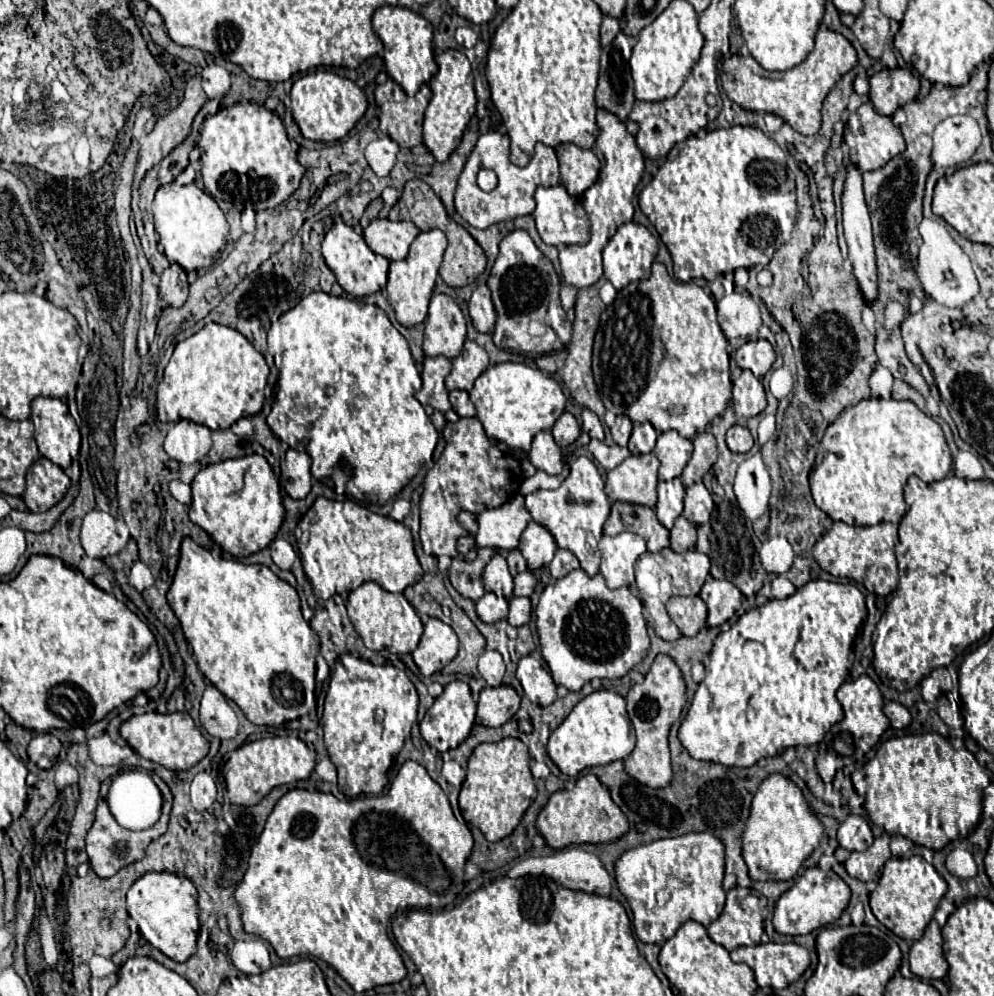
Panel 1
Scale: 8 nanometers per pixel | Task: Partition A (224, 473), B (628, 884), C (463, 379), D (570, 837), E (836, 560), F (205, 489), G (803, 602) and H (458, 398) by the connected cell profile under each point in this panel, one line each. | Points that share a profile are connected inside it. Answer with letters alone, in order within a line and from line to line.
A F
B
C
D
E
G
H

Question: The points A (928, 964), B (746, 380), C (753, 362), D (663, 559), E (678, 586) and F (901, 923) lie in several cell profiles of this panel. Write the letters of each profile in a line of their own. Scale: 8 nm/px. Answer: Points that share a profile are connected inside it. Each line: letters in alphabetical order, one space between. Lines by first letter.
A
B
C
D E
F

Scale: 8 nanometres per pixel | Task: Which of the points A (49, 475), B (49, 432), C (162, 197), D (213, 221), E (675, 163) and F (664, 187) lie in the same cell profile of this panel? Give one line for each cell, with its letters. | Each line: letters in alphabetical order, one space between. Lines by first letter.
A
B
C D
E F

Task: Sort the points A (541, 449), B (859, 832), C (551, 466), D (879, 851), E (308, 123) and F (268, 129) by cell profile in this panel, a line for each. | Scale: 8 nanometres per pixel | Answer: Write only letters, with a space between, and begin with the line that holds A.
A C
B
D
E
F

